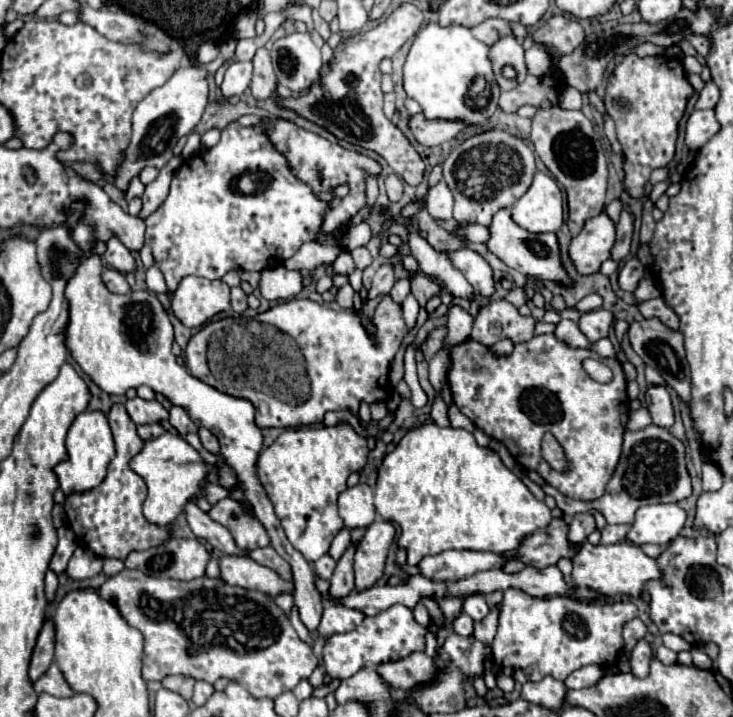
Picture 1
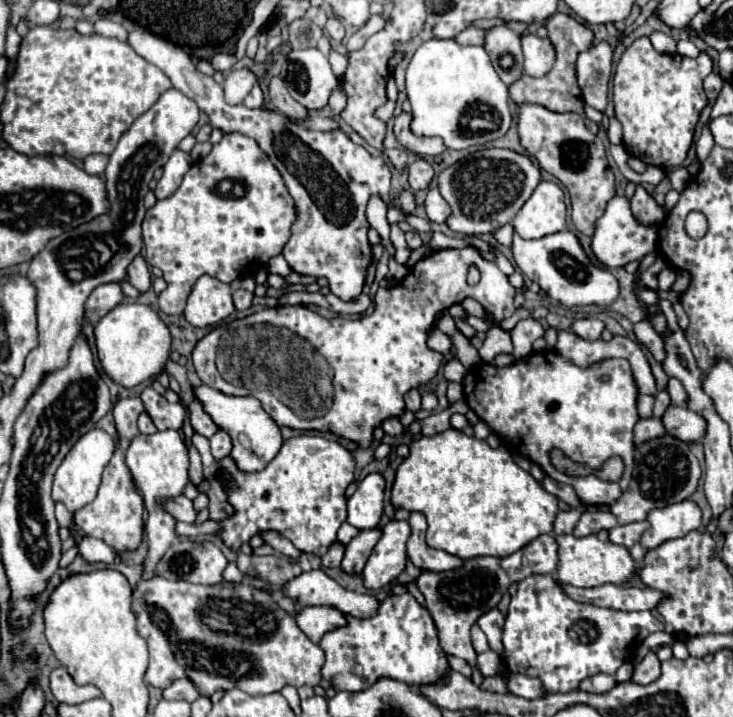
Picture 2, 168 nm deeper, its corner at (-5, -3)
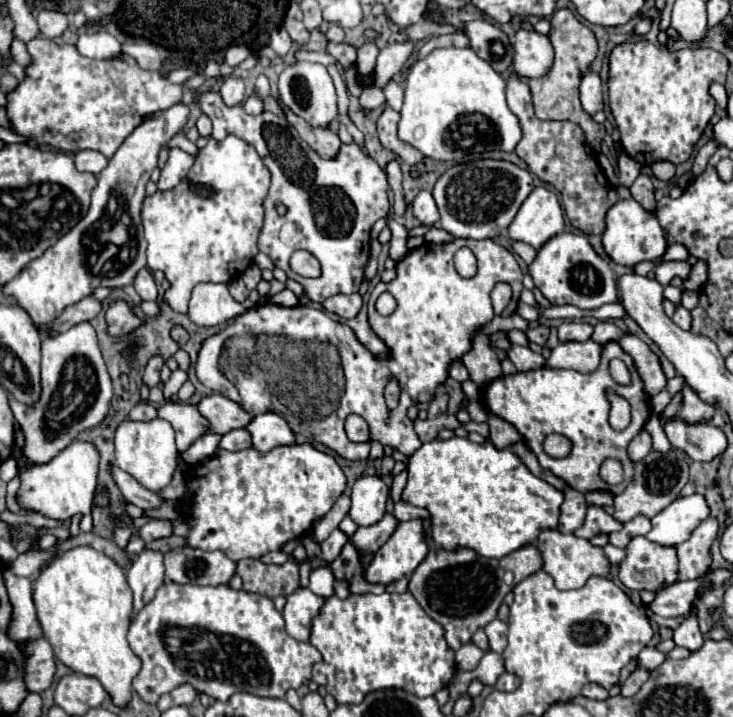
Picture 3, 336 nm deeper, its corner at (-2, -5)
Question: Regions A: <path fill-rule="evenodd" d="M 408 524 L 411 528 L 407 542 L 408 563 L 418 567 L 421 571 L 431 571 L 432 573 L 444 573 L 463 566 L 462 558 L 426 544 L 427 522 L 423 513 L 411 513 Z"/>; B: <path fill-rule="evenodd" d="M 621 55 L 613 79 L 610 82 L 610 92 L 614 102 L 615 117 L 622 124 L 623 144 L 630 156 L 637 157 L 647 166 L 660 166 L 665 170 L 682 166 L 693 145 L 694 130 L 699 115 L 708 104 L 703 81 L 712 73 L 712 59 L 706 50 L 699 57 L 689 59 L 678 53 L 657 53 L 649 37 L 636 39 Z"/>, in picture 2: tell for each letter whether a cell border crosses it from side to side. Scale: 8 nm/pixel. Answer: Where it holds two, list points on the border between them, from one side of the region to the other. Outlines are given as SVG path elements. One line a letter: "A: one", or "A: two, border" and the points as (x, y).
A: one
B: one

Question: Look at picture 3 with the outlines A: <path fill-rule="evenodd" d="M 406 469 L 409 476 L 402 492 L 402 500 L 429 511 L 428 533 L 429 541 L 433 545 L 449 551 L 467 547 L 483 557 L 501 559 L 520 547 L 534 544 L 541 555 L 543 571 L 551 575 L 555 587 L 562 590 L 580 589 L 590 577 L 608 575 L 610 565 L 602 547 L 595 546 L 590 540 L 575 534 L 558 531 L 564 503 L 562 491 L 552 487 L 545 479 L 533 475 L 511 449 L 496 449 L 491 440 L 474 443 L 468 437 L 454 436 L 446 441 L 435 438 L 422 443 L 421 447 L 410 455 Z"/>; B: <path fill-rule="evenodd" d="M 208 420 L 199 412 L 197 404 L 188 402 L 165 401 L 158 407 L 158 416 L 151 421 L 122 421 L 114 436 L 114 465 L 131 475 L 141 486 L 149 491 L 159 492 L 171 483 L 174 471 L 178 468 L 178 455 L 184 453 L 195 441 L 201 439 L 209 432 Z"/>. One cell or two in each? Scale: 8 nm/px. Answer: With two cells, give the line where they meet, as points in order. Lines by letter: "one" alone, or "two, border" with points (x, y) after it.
A: two, border (557, 529), (545, 528), (536, 537), (534, 543)
B: two, border (158, 415), (171, 425), (175, 435), (175, 445), (180, 453)

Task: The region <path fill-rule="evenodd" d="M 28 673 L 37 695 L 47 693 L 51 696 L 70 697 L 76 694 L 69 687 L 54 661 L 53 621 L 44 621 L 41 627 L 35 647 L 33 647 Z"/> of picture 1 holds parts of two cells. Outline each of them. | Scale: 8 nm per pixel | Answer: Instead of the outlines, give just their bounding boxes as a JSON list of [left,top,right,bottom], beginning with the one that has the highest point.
[[29,621,54,684],[33,661,76,697]]

